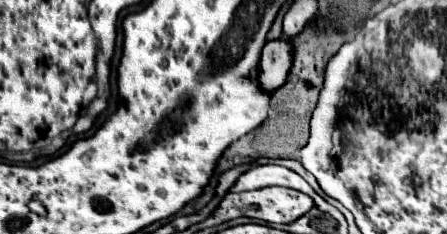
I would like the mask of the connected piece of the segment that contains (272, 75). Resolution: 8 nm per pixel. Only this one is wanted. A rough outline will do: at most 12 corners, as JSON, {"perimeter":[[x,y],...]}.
{"perimeter":[[288,39],[268,41],[260,57],[262,89],[284,85],[292,67]]}

